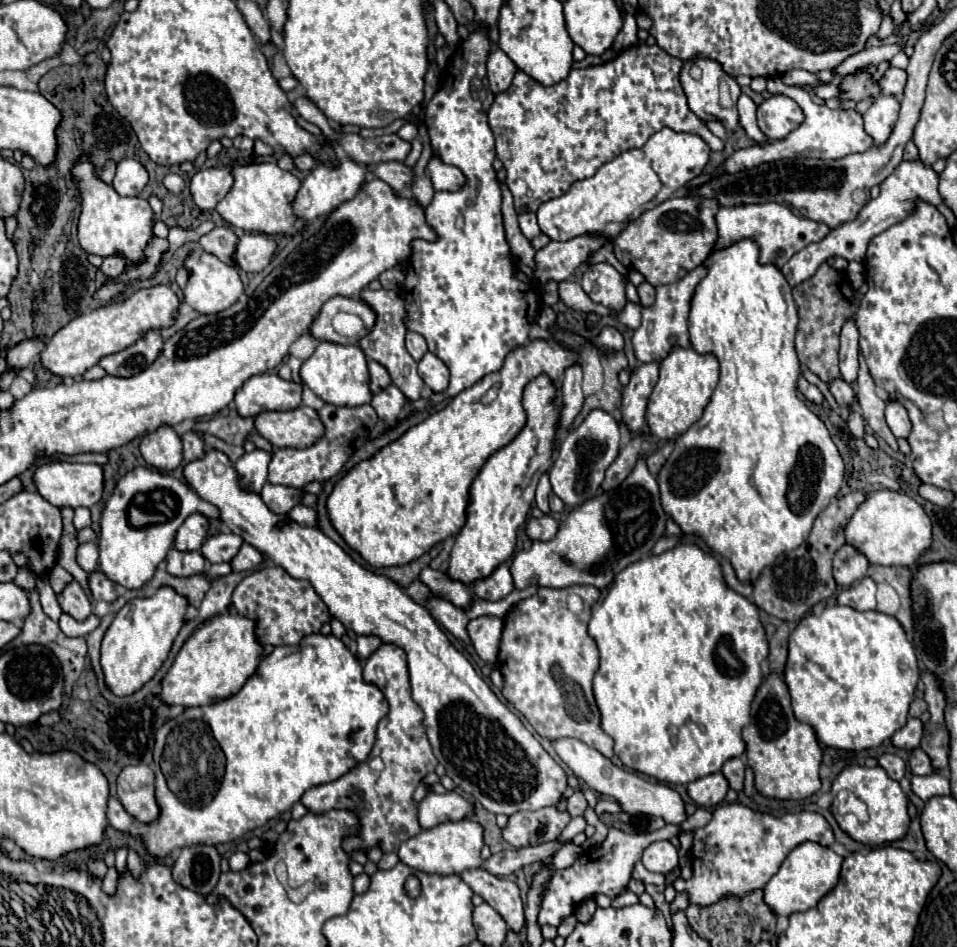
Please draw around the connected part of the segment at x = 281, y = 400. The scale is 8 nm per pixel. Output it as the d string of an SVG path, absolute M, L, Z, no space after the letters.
M276 373L250 377L234 397L240 417L256 417L264 411L290 411L300 405L302 385L284 381Z

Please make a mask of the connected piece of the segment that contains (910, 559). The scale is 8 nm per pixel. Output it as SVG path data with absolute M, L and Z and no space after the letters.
M880 489L868 493L858 505L848 525L844 527L846 543L852 545L874 565L904 565L910 567L932 545L932 527L922 507L908 495Z

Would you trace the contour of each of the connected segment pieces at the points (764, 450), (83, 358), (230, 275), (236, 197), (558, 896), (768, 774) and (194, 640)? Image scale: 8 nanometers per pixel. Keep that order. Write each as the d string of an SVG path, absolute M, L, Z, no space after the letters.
M740 239L724 249L714 249L702 263L708 269L708 273L696 285L694 295L692 295L692 303L690 303L690 323L692 325L688 325L688 327L692 327L690 329L690 343L698 353L714 353L718 357L720 381L710 397L710 403L704 407L702 417L696 423L692 423L690 429L684 431L676 439L674 451L658 475L664 511L682 527L682 533L686 533L686 535L696 533L708 543L708 547L712 551L716 551L724 557L730 557L730 563L736 569L738 579L744 583L754 583L756 577L760 575L760 569L764 569L764 565L772 565L772 561L780 553L788 553L788 549L796 549L796 545L802 545L808 539L808 533L812 529L812 521L816 519L816 513L820 513L820 509L824 509L824 505L828 505L832 495L836 495L844 483L844 461L842 461L836 445L832 443L824 423L796 395L796 381L800 377L800 363L798 363L798 355L794 351L794 335L796 335L798 315L796 315L794 297L792 297L792 287L788 285L786 277L782 275L782 271L776 265L762 265L758 261L758 257L760 257L758 243L752 239Z
M168 285L140 289L132 297L128 297L124 303L106 305L72 319L66 327L56 331L54 337L48 341L46 349L40 353L40 363L50 373L60 377L82 375L84 371L94 367L102 357L118 353L128 345L136 343L140 337L144 337L148 329L162 329L172 325L178 305L180 301Z
M194 249L194 253L186 259L186 267L190 269L190 281L184 289L184 301L202 315L214 315L228 309L244 291L238 271L202 249Z
M236 159L232 163L232 177L234 183L230 191L216 205L216 211L228 225L248 233L292 233L296 225L292 201L300 189L300 179L296 175L292 175L290 171L282 171L274 161L248 163L248 159Z
M696 809L694 815L690 815L684 823L680 825L664 825L658 831L652 833L642 833L642 835L632 835L632 833L620 833L620 829L610 829L606 841L600 845L600 849L594 849L584 855L580 855L576 859L576 863L568 869L556 869L554 877L550 879L550 883L544 887L544 899L542 899L542 907L540 907L540 915L538 915L538 923L540 925L558 925L564 917L574 913L574 907L584 901L594 897L596 893L604 893L608 897L616 897L618 893L622 893L630 881L632 875L632 867L636 861L640 861L642 851L654 843L654 841L664 841L664 839L672 839L674 835L680 835L684 831L690 829L700 829L710 821L710 811L706 809Z
M768 675L768 679L764 679L764 683L760 685L754 701L752 701L752 711L750 711L750 723L748 727L744 727L742 731L742 739L746 743L746 757L748 757L748 765L754 771L754 785L758 789L760 795L768 797L768 799L806 799L810 795L814 795L820 789L820 777L818 777L818 769L820 769L820 761L822 761L822 749L816 741L816 733L810 725L800 723L790 707L790 695L788 695L788 687L782 681L780 675Z
M230 611L216 615L182 645L174 665L162 679L162 701L170 707L202 707L232 697L242 689L244 681L252 677L260 657L262 647L256 645L256 637L252 637L252 621L244 621L244 617L236 617L236 613Z

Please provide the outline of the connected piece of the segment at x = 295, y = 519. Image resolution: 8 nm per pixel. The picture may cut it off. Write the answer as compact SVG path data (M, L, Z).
M296 505L280 525L284 525L284 523L298 523L298 525L316 527L316 511L310 507L304 507L304 505Z

